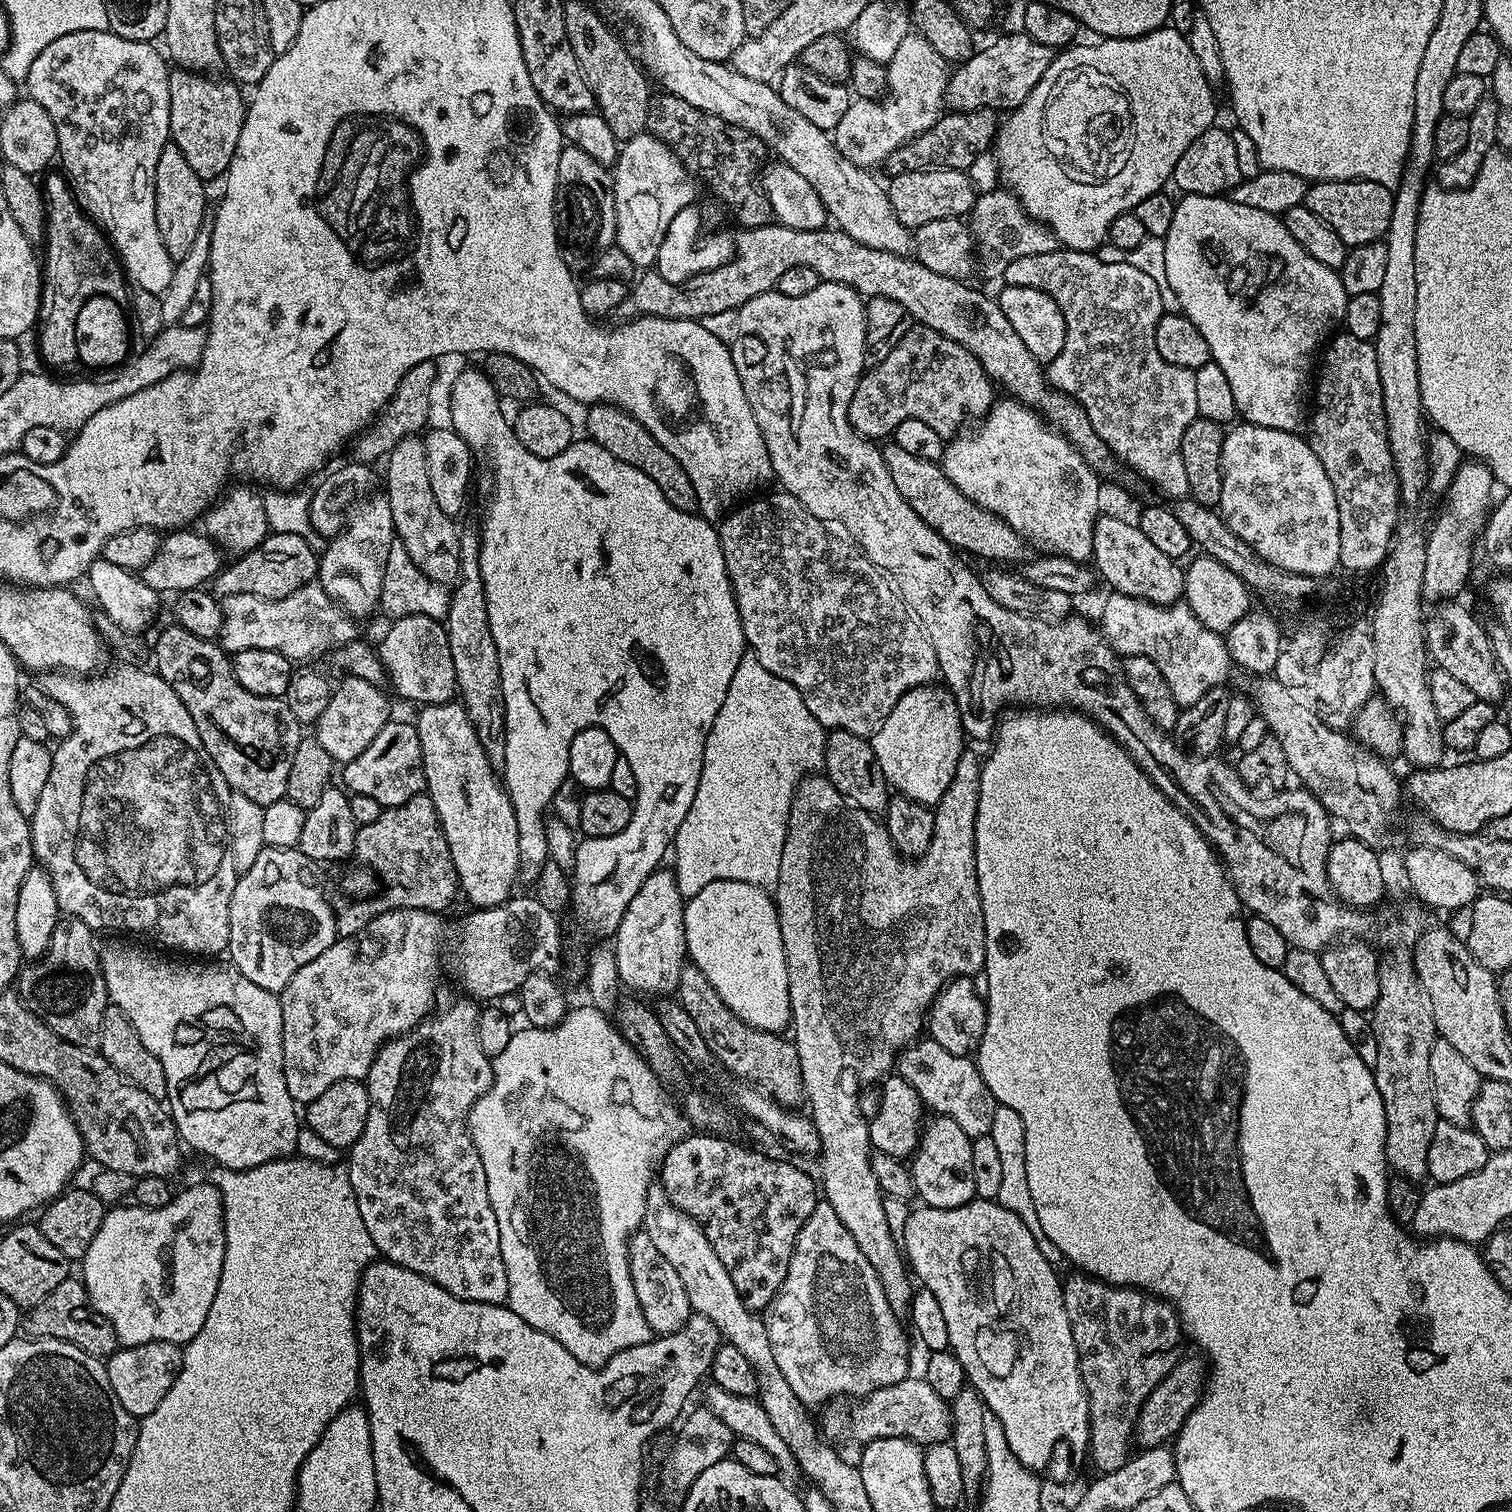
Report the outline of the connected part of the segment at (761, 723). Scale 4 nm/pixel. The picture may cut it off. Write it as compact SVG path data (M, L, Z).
M754 655L741 656L734 674L730 678L730 686L726 690L722 710L718 710L704 743L704 765L700 771L700 781L693 801L690 802L688 812L682 818L682 826L674 829L674 852L676 848L674 873L677 889L684 898L696 898L692 897L696 895L699 897L706 885L719 880L757 884L765 890L775 889L778 882L778 866L782 862L782 846L788 833L788 812L792 808L792 795L796 793L796 785L800 783L805 774L816 774L823 769L825 739L825 728L814 718L814 714L810 714L802 694L798 694L798 690L794 690L794 686L790 686L790 682L786 682L786 678L778 678L778 674L770 674L770 670L766 670L766 666L762 666L762 662L758 662L758 658Z

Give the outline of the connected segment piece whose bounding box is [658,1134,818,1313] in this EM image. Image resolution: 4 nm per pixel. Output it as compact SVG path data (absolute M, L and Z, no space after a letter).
M692 1135L696 1136L678 1141L665 1154L660 1176L658 1168L659 1181L674 1206L681 1208L687 1216L692 1216L703 1228L706 1238L710 1238L710 1246L714 1246L714 1254L718 1254L722 1266L726 1266L734 1282L734 1290L738 1290L742 1302L751 1312L759 1313L776 1297L786 1278L798 1234L818 1203L817 1181L812 1181L802 1169L784 1160L751 1152L740 1144L724 1140L728 1138L723 1135Z

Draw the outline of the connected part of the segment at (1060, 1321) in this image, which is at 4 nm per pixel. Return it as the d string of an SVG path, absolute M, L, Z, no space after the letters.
M977 1198L957 1208L919 1207L913 1207L909 1211L902 1235L902 1252L906 1257L906 1264L911 1275L917 1281L920 1279L919 1283L928 1288L930 1294L934 1294L934 1298L938 1298L942 1315L946 1318L946 1330L950 1333L949 1349L958 1358L958 1362L962 1362L967 1383L978 1390L978 1394L984 1400L985 1409L1002 1422L1002 1430L1014 1455L1024 1463L1025 1468L1044 1470L1051 1462L1052 1448L1060 1441L1076 1450L1087 1449L1088 1396L1084 1393L1084 1383L1080 1377L1080 1359L1074 1346L1074 1334L1070 1330L1070 1318L1066 1318L1064 1285L1061 1277L1056 1277L1057 1269L1044 1257L1042 1250L1038 1250L1038 1242L1034 1242L1034 1234L1030 1234L1026 1222L1022 1222L1018 1214L1006 1210L1006 1206L996 1203L995 1200Z

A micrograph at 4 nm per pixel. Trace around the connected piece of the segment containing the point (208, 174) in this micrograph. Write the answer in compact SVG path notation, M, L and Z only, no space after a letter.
M173 67L168 74L170 82L170 140L171 143L186 154L186 162L194 169L194 174L205 182L211 182L215 176L223 177L227 173L230 162L234 158L234 150L238 146L238 134L244 125L246 96L243 96L241 85L235 82L219 84L207 75L190 72L186 68Z

